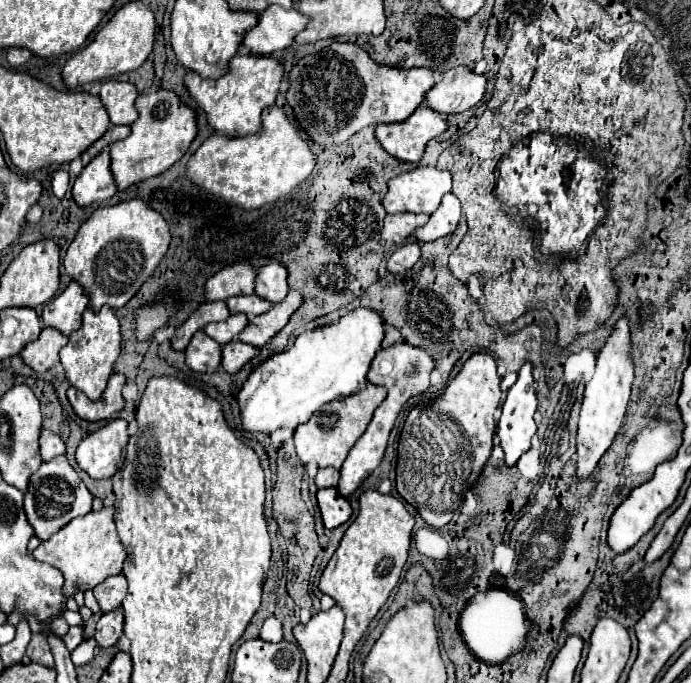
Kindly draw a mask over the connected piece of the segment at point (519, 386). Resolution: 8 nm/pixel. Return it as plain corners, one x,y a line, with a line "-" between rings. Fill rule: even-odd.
525,363
519,369
519,379
507,391
503,413
497,423
501,449
505,451
505,463
509,467
513,467
517,459
531,447
531,439
537,431
533,419
537,411
537,401
531,371
533,371
531,363

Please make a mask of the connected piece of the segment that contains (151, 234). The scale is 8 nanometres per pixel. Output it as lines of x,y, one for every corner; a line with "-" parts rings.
141,199
123,201
113,207
97,207
79,227
65,253
63,267
73,281
83,285
93,311
103,305
119,309
153,275
169,247
169,241
171,233
167,221

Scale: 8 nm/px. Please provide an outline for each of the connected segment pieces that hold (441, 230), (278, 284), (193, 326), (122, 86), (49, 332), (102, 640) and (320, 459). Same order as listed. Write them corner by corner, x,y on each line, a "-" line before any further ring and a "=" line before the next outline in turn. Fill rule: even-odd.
447,193
443,197
439,209
427,221
427,225
415,229
415,237
421,243
427,243
427,241
437,241
437,239
441,239
445,235
451,235
457,229
459,217
461,217
459,199
453,193
=
269,263
267,267
259,269
255,279
255,293
259,297
265,297
271,303
279,303
287,297
287,291
287,269
281,263
=
211,301
211,303
205,303
201,305
175,333
175,337
171,339
171,345
175,351
183,351
187,347
187,343
191,341
191,337
201,331
207,323
213,323
213,321
225,321
229,317
229,309
225,305
225,301
=
105,81
99,93
113,125
131,125
139,113
135,109
137,89
133,83
119,83
119,81
=
45,327
37,341
31,341
29,345
25,345
25,349
21,349
21,359
33,371
45,373
59,363
59,349
63,345
67,345
67,337
53,327
=
113,609
109,613
103,613
97,621
95,639
99,647
111,647
121,637
121,625
123,625
123,613
121,609
=
367,383
367,387
347,399
341,401
331,401
329,405
323,405
313,417
299,425
295,429
293,441
295,441
295,451
297,457
303,465
307,463
317,463
317,467
335,467
341,469
349,449
355,445
355,441
365,433
373,411
381,405
381,401
387,397
387,391
383,387

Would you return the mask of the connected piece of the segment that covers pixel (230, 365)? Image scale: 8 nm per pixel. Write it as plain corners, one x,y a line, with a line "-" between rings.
233,339
229,345
223,345
223,363
221,363
221,367
227,373
237,373
239,369
243,369
245,363
249,363
257,355
259,355
257,347
247,345
239,339

